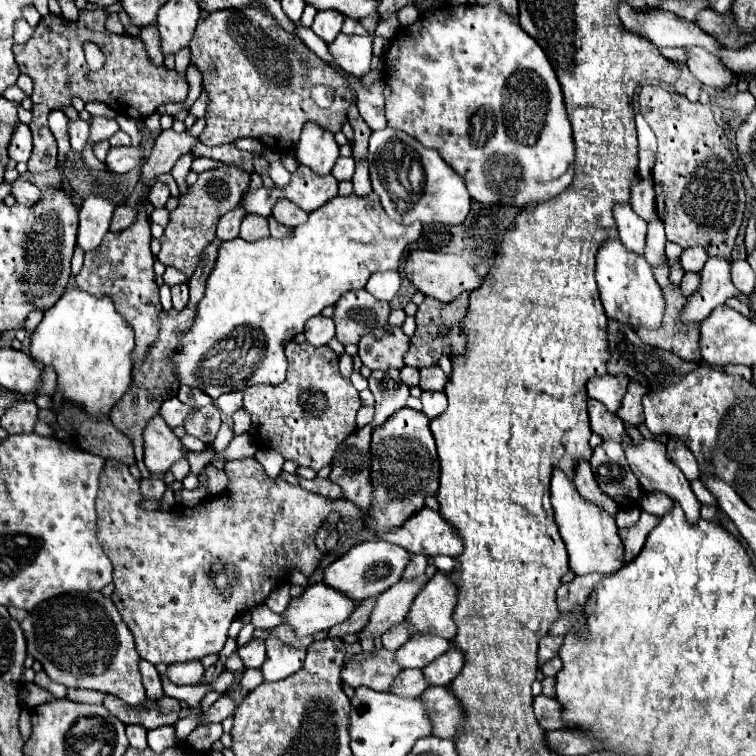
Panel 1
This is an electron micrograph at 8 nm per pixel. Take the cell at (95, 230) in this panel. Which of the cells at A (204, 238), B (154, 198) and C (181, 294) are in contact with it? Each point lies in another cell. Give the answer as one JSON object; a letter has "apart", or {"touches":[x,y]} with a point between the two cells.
{"A":"apart","B":"apart","C":"apart"}

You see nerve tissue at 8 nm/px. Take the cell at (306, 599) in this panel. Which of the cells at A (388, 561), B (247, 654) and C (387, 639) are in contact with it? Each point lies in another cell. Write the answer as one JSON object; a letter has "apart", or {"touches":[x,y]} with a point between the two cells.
{"A":{"touches":[339,591]},"B":"apart","C":"apart"}

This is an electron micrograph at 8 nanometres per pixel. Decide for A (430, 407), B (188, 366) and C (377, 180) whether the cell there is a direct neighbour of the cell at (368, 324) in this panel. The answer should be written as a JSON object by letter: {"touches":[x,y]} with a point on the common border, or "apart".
{"A":"apart","B":{"touches":[347,291]},"C":"apart"}

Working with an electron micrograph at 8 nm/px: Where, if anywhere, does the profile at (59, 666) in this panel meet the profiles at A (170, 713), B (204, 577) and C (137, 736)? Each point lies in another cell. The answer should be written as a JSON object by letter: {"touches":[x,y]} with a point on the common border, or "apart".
{"A":{"touches":[124,701]},"B":{"touches":[126,626]},"C":"apart"}

